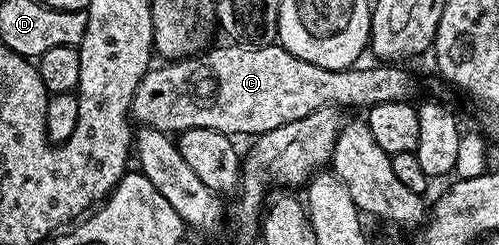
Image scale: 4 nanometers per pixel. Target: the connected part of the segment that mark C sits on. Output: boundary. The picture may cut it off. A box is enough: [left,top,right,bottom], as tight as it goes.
[130,42,414,138]

